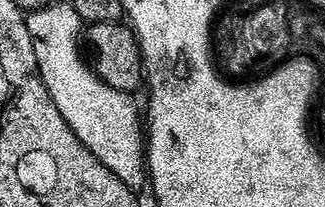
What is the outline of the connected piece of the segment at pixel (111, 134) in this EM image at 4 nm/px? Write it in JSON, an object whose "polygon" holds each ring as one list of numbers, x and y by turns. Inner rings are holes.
{"polygon":[[65,29,56,36,53,35,44,43,36,44,35,55,39,64,41,79,53,99,57,103,57,111,61,111,61,119,69,123,73,135,117,175,130,189,142,190,145,185,145,133,141,128,141,113,135,110,135,105,131,102,132,98,126,93,117,91,109,87,91,68,81,52,81,33,75,29]]}

